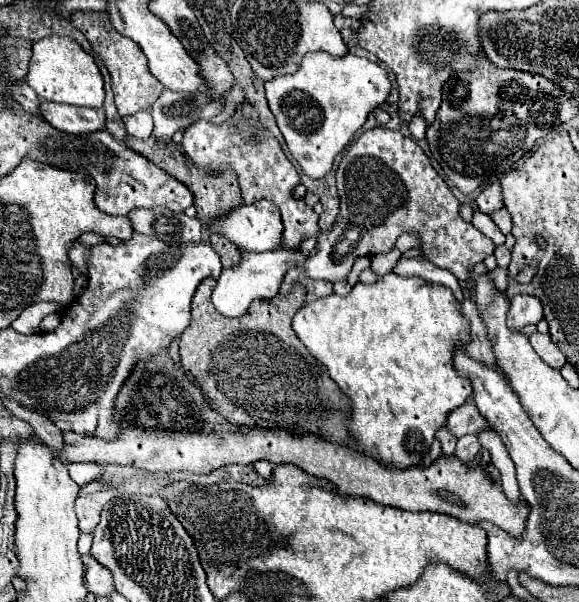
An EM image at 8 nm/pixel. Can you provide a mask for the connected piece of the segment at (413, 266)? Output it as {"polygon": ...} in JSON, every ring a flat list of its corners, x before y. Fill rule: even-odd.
{"polygon":[[421,254,421,256,415,256,415,258,401,258,401,260,397,262,397,266,395,266,393,272,399,274,399,276,421,276,421,278,425,278,427,282,445,284,445,286,449,286,449,288,455,292,455,296,457,296,459,300,463,300,463,288,461,288,459,280,457,280,453,274,445,272,443,268,437,268,437,266,435,266,431,260,427,260,423,254]]}

